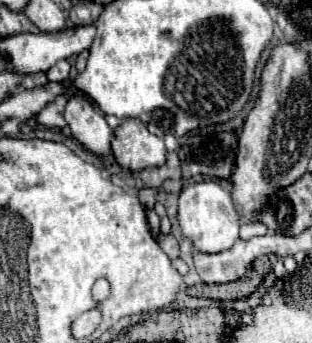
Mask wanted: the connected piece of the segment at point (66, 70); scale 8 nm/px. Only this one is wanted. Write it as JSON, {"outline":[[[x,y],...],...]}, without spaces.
{"outline":[[[60,61],[48,71],[48,81],[66,81],[68,75],[70,75],[70,63]]]}

